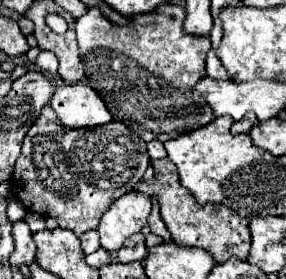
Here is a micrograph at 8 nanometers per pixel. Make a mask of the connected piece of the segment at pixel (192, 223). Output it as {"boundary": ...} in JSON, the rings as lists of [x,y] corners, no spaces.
{"boundary":[[[168,157],[152,161],[152,167],[154,167],[156,177],[148,183],[140,181],[138,189],[140,189],[140,193],[158,199],[162,221],[166,223],[166,227],[172,235],[172,241],[176,245],[202,247],[208,253],[212,253],[216,263],[224,263],[232,255],[236,255],[238,259],[248,257],[248,251],[250,251],[248,219],[238,217],[236,213],[232,213],[232,209],[228,209],[224,205],[216,205],[216,203],[214,205],[212,203],[210,205],[198,205],[196,199],[192,197],[192,193],[180,185],[176,165]]]}

